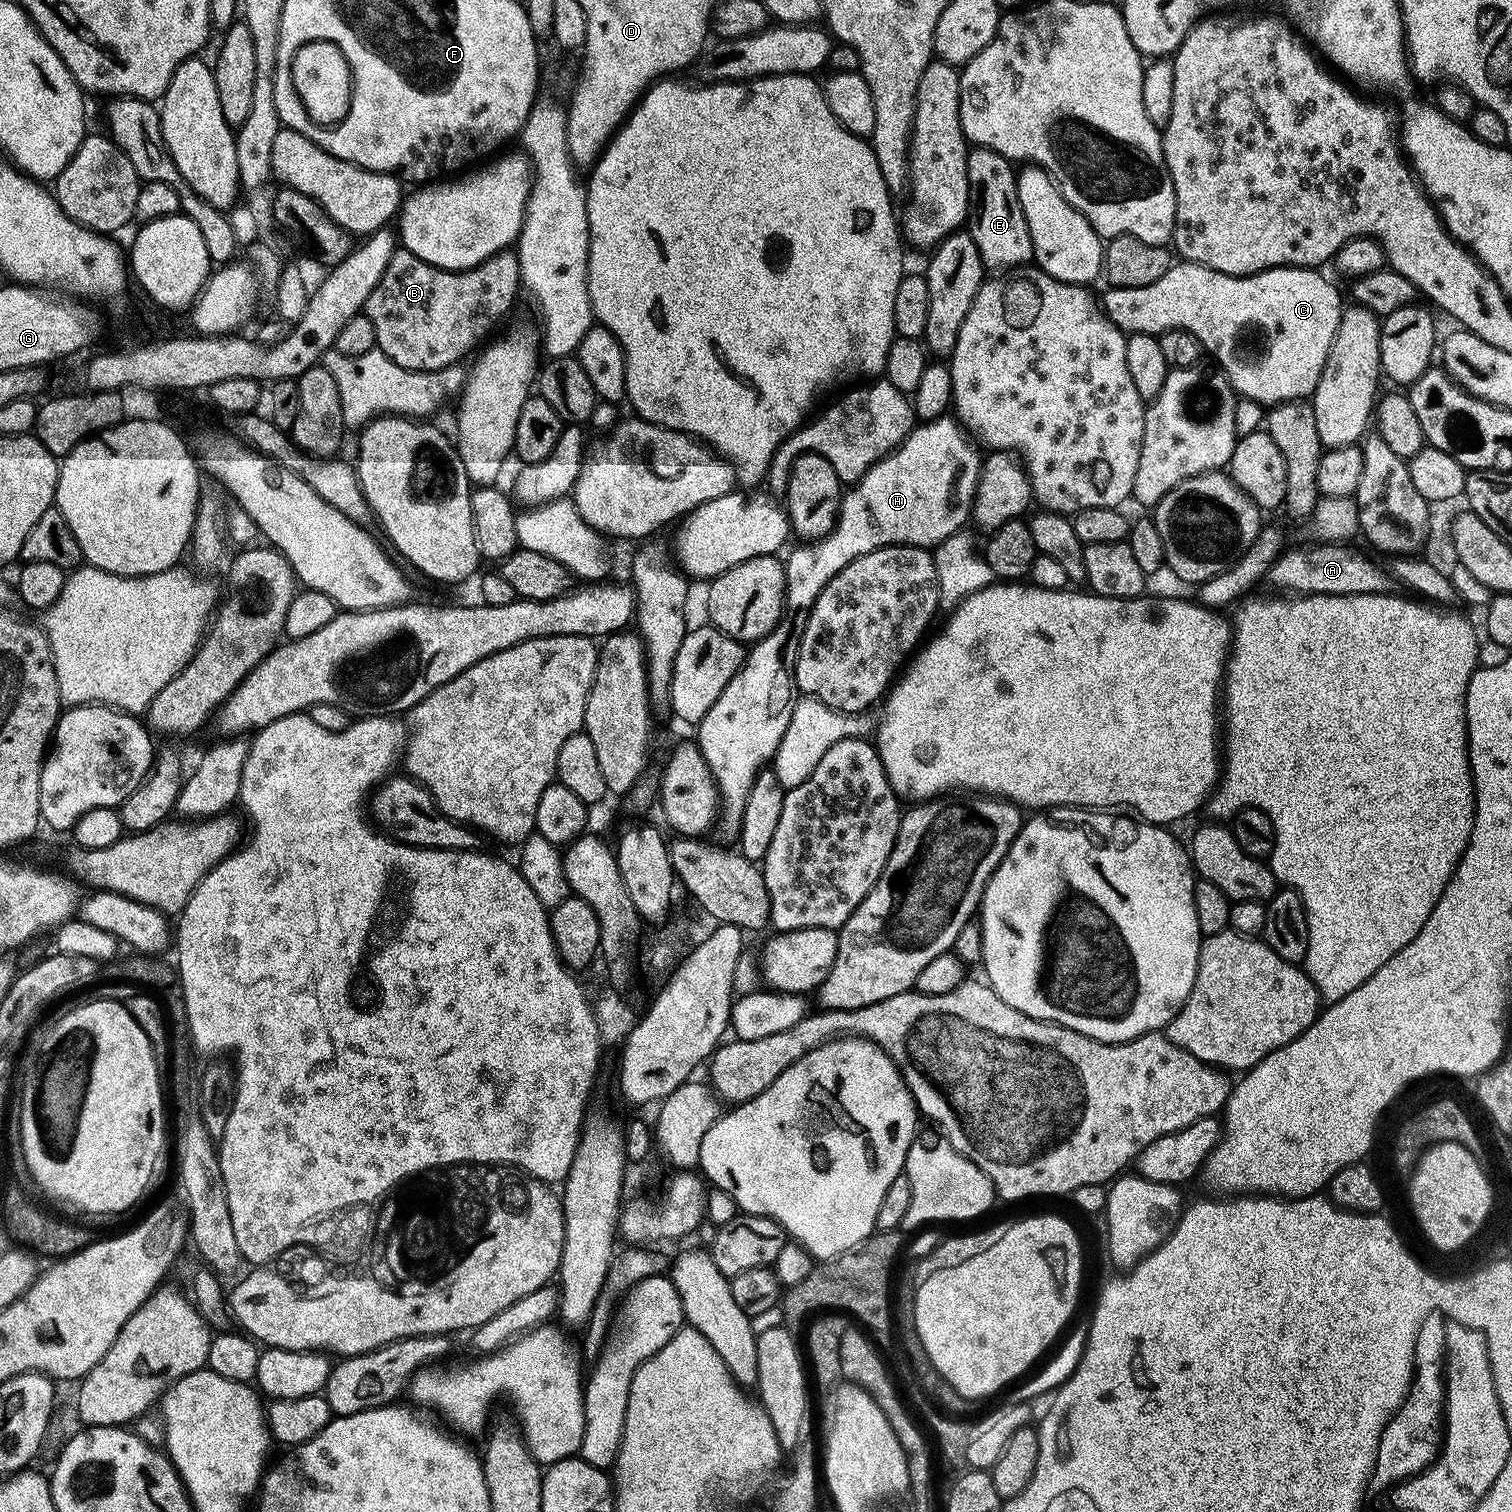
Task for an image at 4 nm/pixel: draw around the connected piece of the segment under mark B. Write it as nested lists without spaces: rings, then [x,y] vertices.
[[[397,250],[365,301],[362,312],[371,318],[376,335],[376,348],[384,352],[386,358],[411,372],[437,372],[459,365],[460,359],[471,348],[479,349],[492,336],[492,327],[511,310],[516,295],[521,295],[521,292],[520,260],[515,251],[505,250],[494,254],[465,272],[451,272],[422,262],[422,258],[412,252]]]

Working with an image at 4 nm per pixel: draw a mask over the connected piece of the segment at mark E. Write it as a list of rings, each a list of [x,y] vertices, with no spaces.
[[[973,147],[969,151],[970,219],[966,228],[974,238],[974,246],[978,246],[980,261],[988,270],[1016,270],[1032,260],[1026,214],[1022,214],[1022,202],[1018,202],[1016,173],[1013,161],[994,150]]]

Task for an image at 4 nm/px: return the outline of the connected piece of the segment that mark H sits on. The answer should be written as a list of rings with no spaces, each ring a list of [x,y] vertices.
[[[945,414],[937,420],[917,423],[911,434],[890,455],[878,461],[861,480],[843,493],[840,513],[832,532],[818,540],[801,543],[801,548],[794,549],[786,557],[783,615],[772,632],[751,645],[744,665],[728,683],[726,690],[722,690],[718,702],[714,702],[714,706],[710,706],[707,714],[699,720],[697,728],[700,729],[694,736],[720,791],[718,832],[720,828],[726,839],[735,841],[739,837],[746,800],[750,798],[750,788],[754,786],[758,773],[765,771],[767,764],[764,763],[767,760],[769,763],[775,757],[782,742],[782,734],[786,734],[786,726],[790,726],[790,718],[794,714],[798,699],[796,659],[800,657],[800,643],[804,637],[806,622],[826,582],[830,582],[834,574],[841,572],[846,565],[854,562],[854,558],[862,554],[870,554],[874,550],[894,544],[911,544],[918,548],[931,549],[950,534],[961,531],[969,523],[972,514],[981,463],[981,449],[973,443],[959,420]]]

